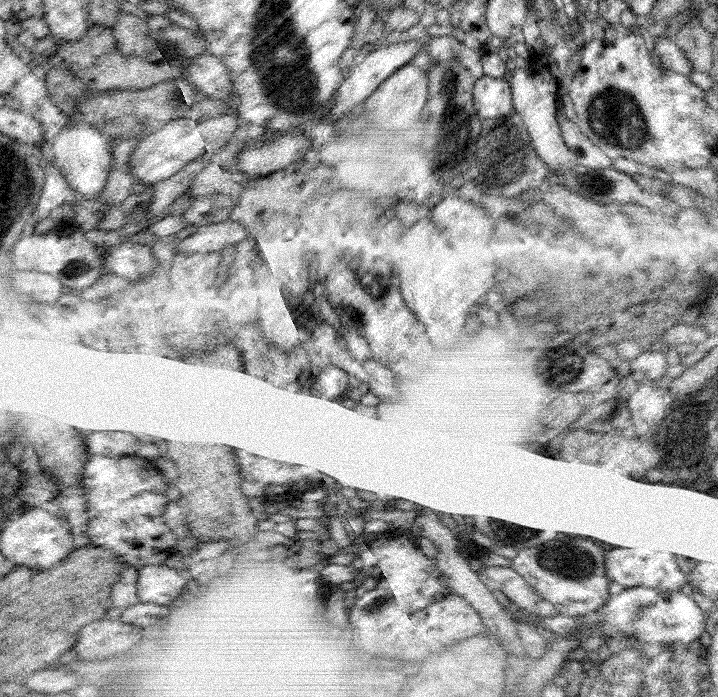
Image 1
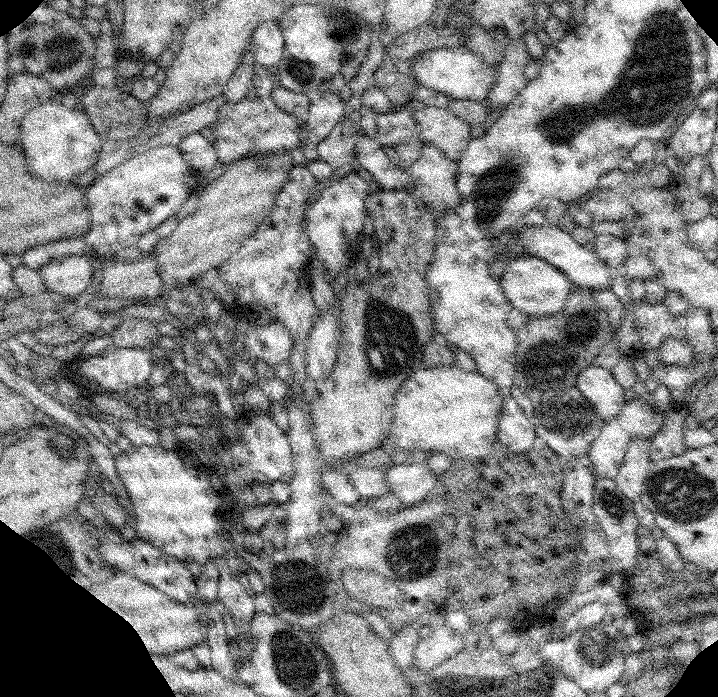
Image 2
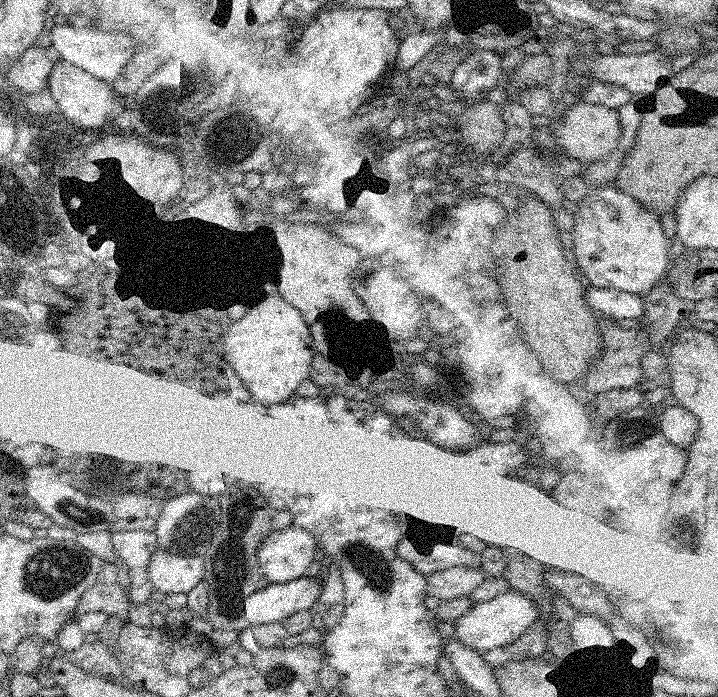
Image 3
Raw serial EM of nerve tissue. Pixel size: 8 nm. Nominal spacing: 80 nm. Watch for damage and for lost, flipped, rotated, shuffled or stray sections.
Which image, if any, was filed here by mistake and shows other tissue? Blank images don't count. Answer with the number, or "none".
none

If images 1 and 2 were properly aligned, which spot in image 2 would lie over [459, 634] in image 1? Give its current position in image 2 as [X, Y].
[166, 596]

